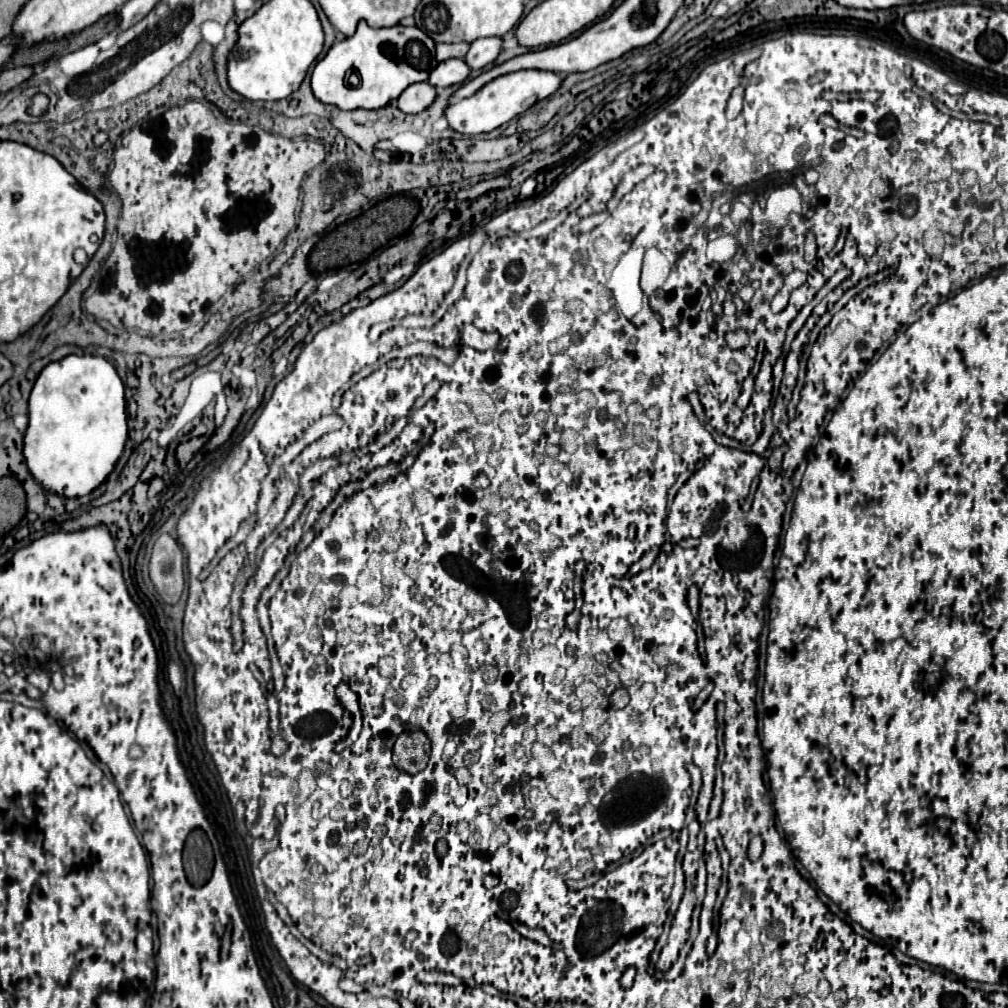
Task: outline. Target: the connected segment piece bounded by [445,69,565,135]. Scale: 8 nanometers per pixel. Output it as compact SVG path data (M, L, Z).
M523 69L523 71L515 71L515 73L507 73L501 75L493 81L489 81L487 85L483 85L475 95L461 99L459 103L453 103L447 107L445 117L449 121L449 125L463 133L463 135L479 135L479 133L487 133L493 131L501 125L505 125L507 121L511 121L513 117L521 115L523 111L527 111L533 103L553 95L561 83L563 83L563 75L553 73L553 71L535 71L535 69Z

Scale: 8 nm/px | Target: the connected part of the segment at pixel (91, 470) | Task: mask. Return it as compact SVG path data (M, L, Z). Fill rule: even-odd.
M67 355L61 361L49 363L33 385L29 397L29 427L25 431L25 463L45 491L67 499L83 497L97 489L109 473L113 473L123 453L127 431L125 385L115 367L105 357Z

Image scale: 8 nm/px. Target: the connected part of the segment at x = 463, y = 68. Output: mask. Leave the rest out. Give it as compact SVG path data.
M447 59L431 71L429 83L435 87L449 87L455 83L463 83L469 77L469 73L471 69L463 59Z

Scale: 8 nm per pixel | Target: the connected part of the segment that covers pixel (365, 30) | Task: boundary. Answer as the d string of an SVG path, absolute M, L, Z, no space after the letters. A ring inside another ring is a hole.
M359 21L357 33L347 37L345 41L335 43L329 53L315 65L311 75L311 87L319 101L337 105L339 109L381 109L391 101L399 99L399 95L413 83L427 81L429 69L433 69L433 43L431 39L417 27L383 27L373 29L367 23ZM355 71L361 79L357 87L349 87L345 83L345 73Z

